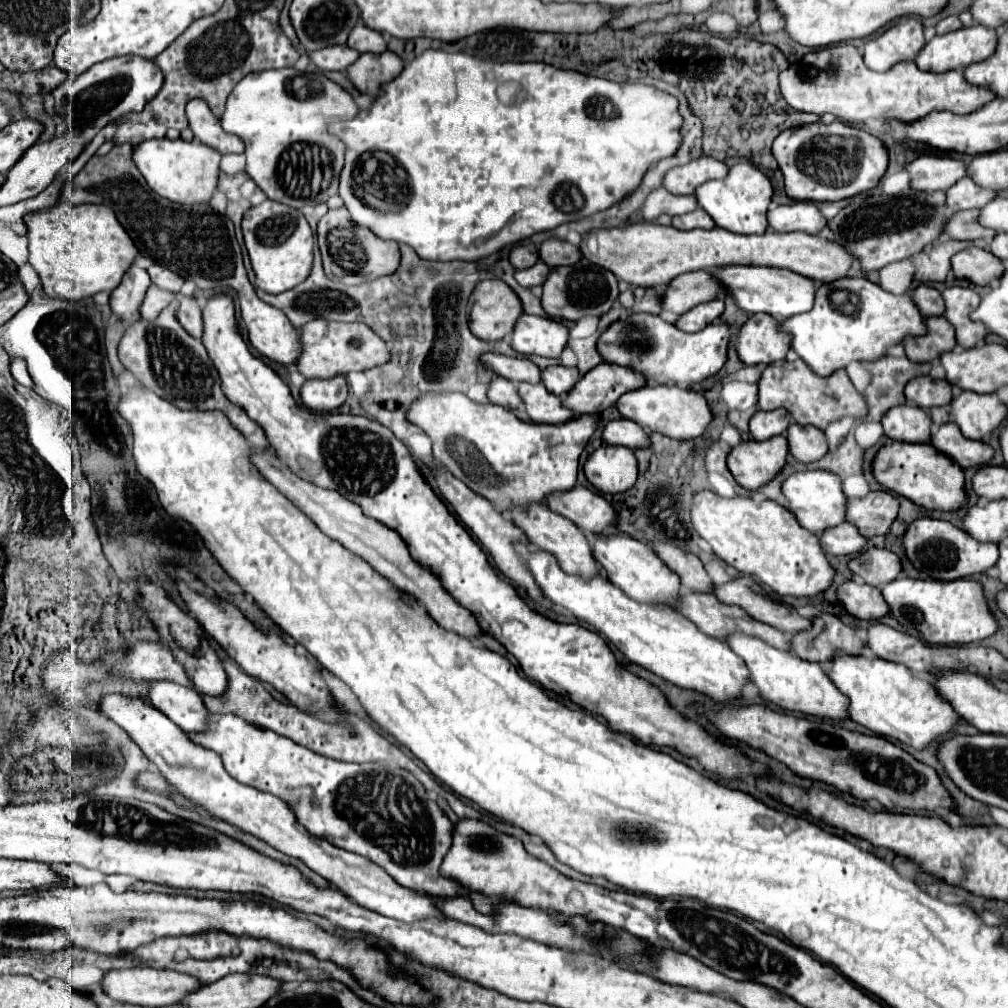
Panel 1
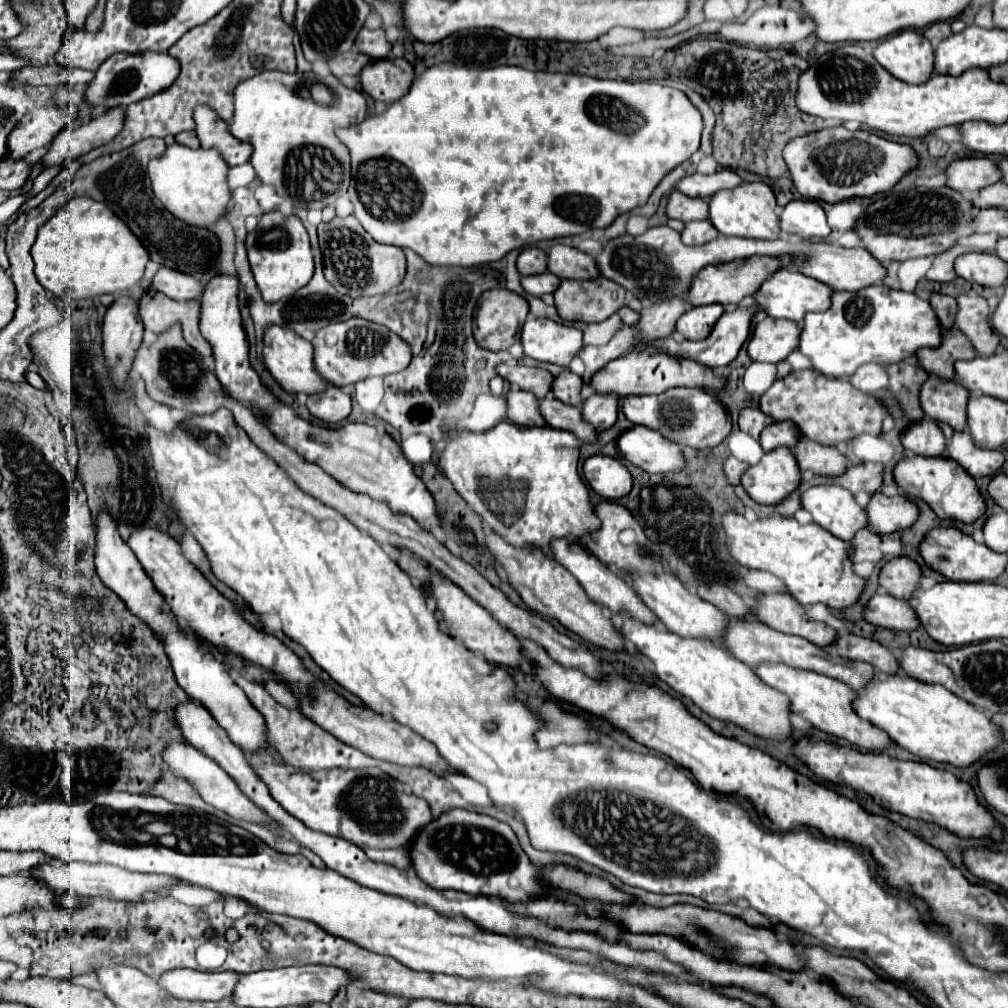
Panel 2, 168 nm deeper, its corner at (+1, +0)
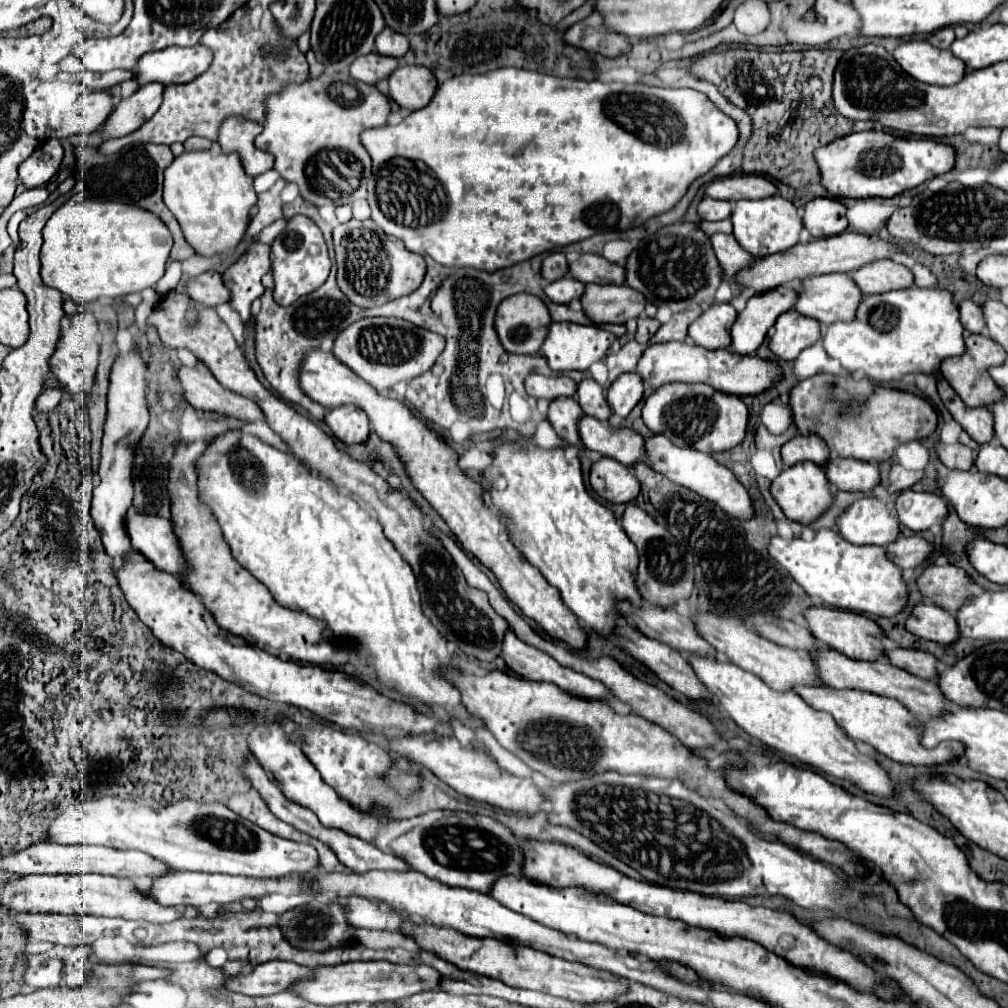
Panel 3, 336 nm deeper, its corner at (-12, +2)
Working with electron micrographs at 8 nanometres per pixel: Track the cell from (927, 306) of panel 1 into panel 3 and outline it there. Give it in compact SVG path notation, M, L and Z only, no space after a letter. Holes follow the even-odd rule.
M972 300L960 302L960 322L966 328L966 332L970 332L970 334L984 334L984 330L986 330L982 308L978 304L974 304Z

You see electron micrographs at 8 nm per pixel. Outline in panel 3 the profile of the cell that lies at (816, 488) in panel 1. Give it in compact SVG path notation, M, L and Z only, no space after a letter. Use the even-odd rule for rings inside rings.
M864 496L854 502L840 518L838 530L842 536L858 546L874 544L888 546L900 536L900 524L886 504L874 496Z

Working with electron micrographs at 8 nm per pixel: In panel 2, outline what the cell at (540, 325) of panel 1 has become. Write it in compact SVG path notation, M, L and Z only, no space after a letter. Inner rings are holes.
M529 316L521 328L521 344L525 356L559 366L567 366L571 358L581 350L581 338L581 330L557 324L549 318Z

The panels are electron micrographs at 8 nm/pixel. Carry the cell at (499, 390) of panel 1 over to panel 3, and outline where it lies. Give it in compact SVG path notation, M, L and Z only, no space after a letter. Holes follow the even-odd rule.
M558 398L550 404L548 420L554 426L556 434L566 440L572 446L582 446L580 434L578 434L578 422L582 420L584 412L576 398Z

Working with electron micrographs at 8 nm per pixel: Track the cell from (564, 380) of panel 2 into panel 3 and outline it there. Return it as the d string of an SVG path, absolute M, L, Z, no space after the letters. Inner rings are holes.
M590 378L582 380L582 384L578 384L576 398L586 416L592 416L596 420L610 420L612 408L606 402L604 388L596 380L590 380Z

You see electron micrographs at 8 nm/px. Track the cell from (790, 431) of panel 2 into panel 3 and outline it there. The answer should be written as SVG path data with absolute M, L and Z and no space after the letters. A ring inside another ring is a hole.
M796 436L782 448L784 466L800 464L800 462L814 462L824 468L830 462L830 448L818 436Z

